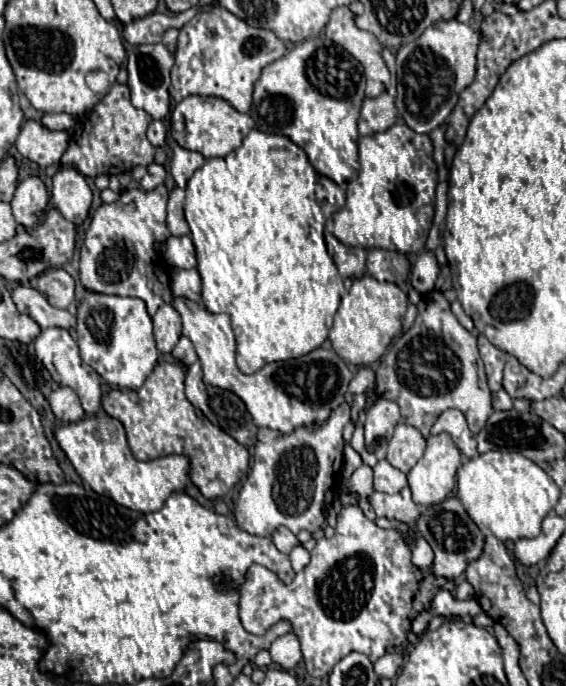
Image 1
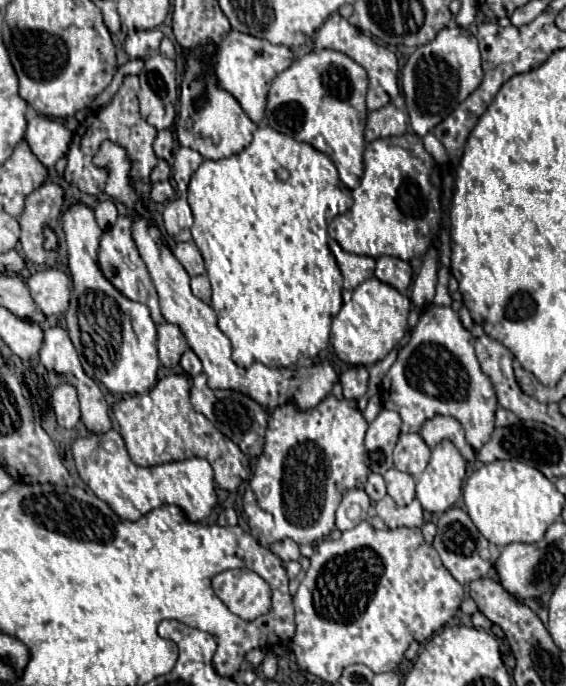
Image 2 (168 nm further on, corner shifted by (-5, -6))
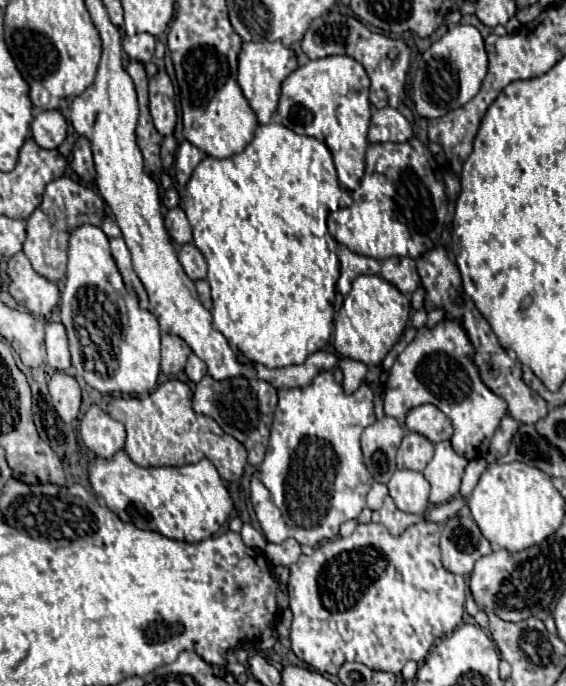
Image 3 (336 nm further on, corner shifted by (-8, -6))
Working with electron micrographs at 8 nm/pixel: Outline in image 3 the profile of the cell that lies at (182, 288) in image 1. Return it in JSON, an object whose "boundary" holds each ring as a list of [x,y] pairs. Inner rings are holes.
{"boundary":[[[200,280],[196,282],[196,290],[198,290],[198,296],[200,296],[200,302],[204,308],[212,308],[212,300],[210,300],[210,286],[206,280]]]}

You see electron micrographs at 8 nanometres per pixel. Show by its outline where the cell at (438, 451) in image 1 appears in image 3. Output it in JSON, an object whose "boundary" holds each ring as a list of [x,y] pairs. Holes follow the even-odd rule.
{"boundary":[[[438,442],[434,458],[424,468],[424,476],[430,482],[430,502],[432,504],[444,504],[450,498],[454,498],[460,490],[460,478],[464,474],[468,460],[464,456],[458,456],[450,442]]]}

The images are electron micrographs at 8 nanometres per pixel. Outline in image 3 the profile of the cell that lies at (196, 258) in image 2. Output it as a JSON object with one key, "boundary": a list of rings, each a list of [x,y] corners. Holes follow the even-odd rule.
{"boundary":[[[190,242],[190,244],[184,244],[180,248],[180,254],[178,254],[178,260],[184,268],[184,272],[188,274],[190,280],[204,280],[206,278],[206,260],[204,256],[200,254],[200,250]]]}

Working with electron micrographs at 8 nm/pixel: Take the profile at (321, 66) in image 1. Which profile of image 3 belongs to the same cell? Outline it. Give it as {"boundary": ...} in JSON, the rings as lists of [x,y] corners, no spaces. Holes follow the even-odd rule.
{"boundary":[[[328,56],[320,60],[310,60],[308,64],[294,70],[282,84],[282,96],[278,104],[278,114],[282,116],[282,124],[294,130],[296,134],[314,136],[328,146],[338,172],[338,182],[346,190],[356,190],[364,176],[364,154],[368,148],[366,132],[370,125],[369,94],[370,80],[366,70],[350,56]]]}

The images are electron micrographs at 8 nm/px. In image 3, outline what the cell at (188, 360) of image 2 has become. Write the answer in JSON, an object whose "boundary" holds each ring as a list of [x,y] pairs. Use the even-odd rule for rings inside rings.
{"boundary":[[[190,354],[190,356],[188,356],[188,364],[186,364],[186,376],[188,376],[192,382],[200,382],[204,374],[206,374],[206,364],[204,364],[198,356]]]}

